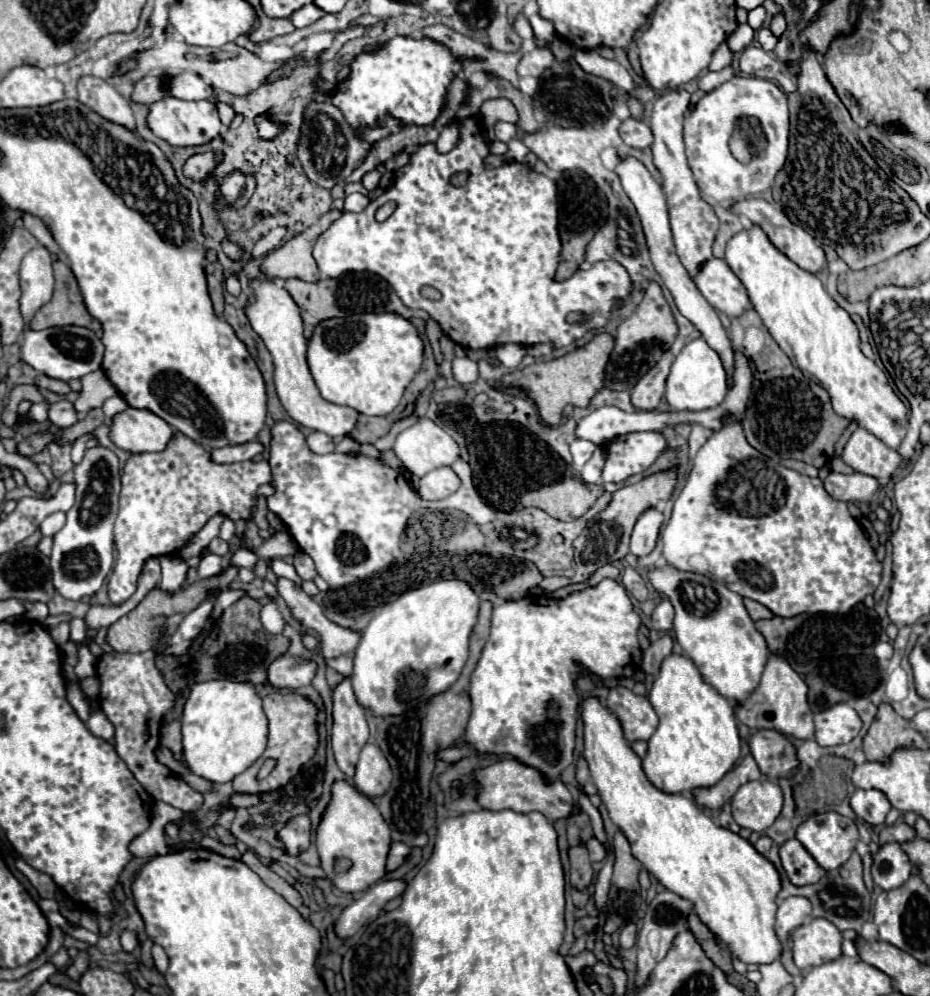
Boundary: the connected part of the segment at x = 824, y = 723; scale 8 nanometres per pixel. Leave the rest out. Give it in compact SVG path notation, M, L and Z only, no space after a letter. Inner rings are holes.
M837 703L815 715L815 739L823 747L843 745L861 731L861 719L847 703Z

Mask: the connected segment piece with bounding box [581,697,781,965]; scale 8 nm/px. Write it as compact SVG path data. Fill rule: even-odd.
M597 697L583 699L581 717L585 725L583 753L589 763L591 779L599 791L601 801L609 811L611 821L629 839L633 855L653 877L657 877L663 883L665 889L693 903L693 911L697 913L697 917L709 927L709 931L713 931L713 935L717 935L729 947L733 957L747 965L765 965L779 959L781 943L773 931L773 923L777 913L775 897L781 891L781 877L775 865L765 855L761 855L747 839L741 839L737 833L717 825L689 797L681 793L671 795L653 787L653 783L649 783L649 779L643 773L641 759L625 741L619 719Z

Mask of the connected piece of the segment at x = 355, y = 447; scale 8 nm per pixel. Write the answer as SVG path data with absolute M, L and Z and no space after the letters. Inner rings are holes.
M343 437L343 439L337 441L335 451L337 453L357 453L359 451L359 443L355 439L351 439L351 437Z

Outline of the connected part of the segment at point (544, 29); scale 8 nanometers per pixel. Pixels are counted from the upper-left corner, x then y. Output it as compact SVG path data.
M531 15L529 23L531 23L533 31L535 31L535 45L537 47L543 47L543 45L551 43L557 37L553 23L549 23L547 19L541 19L541 15Z

